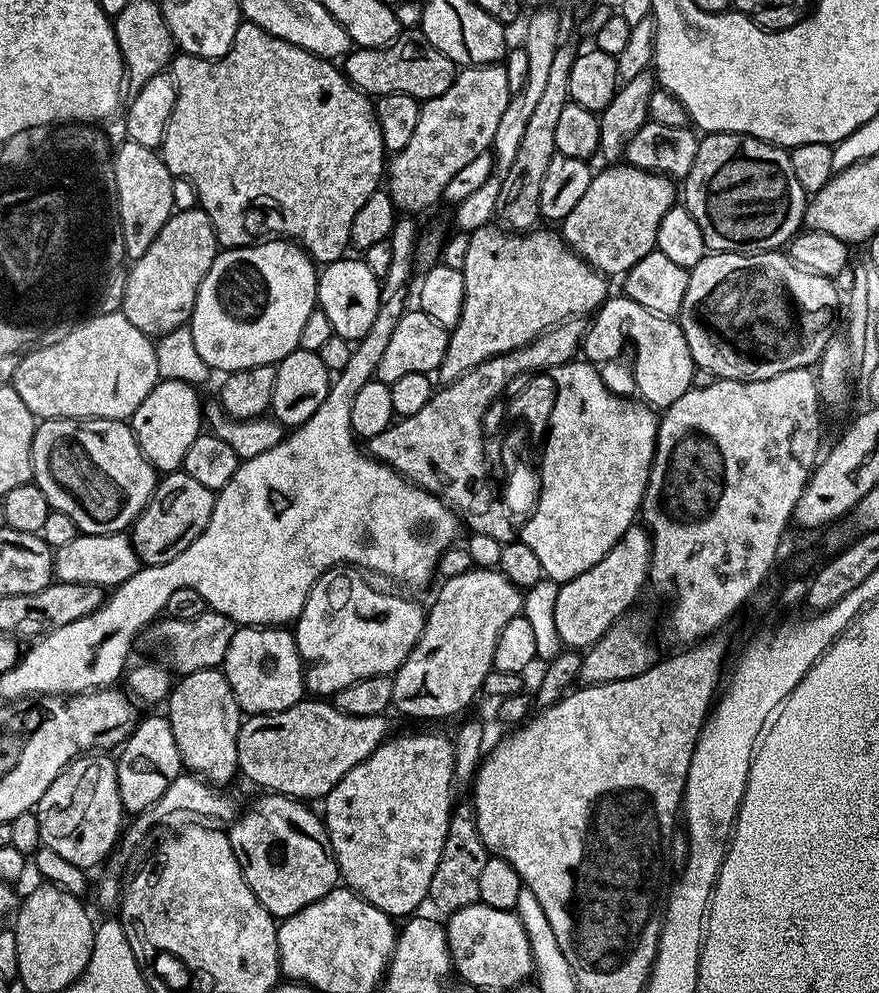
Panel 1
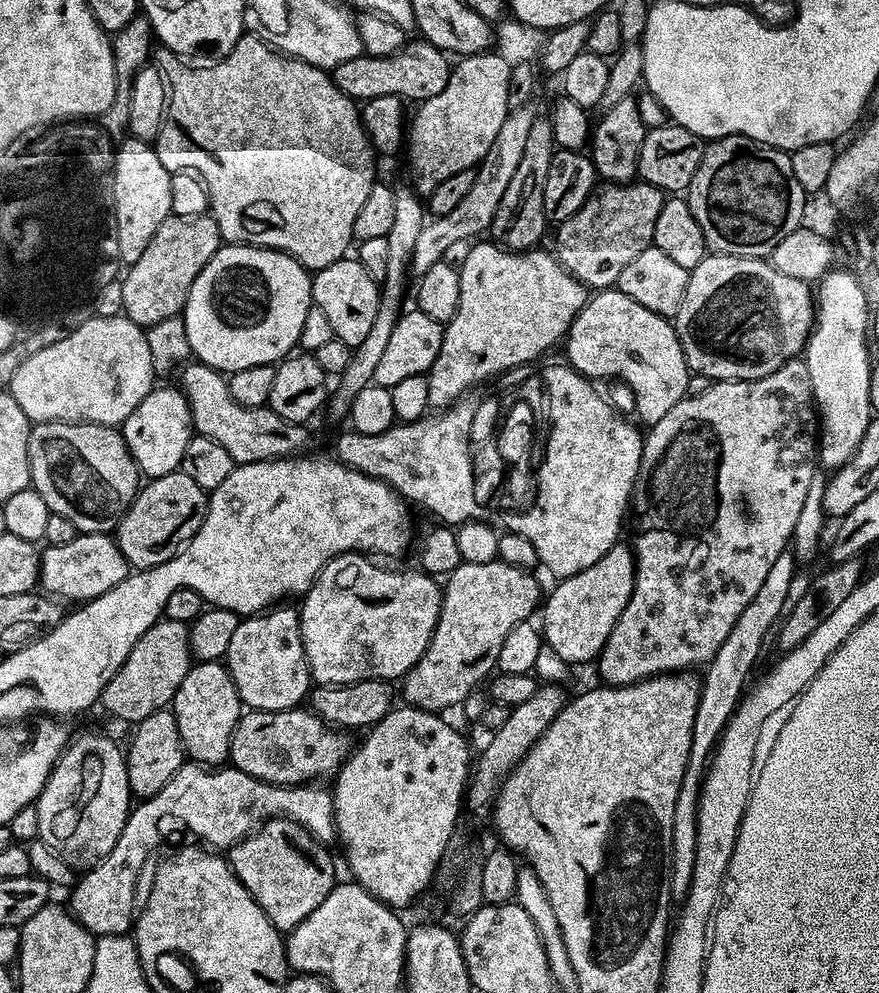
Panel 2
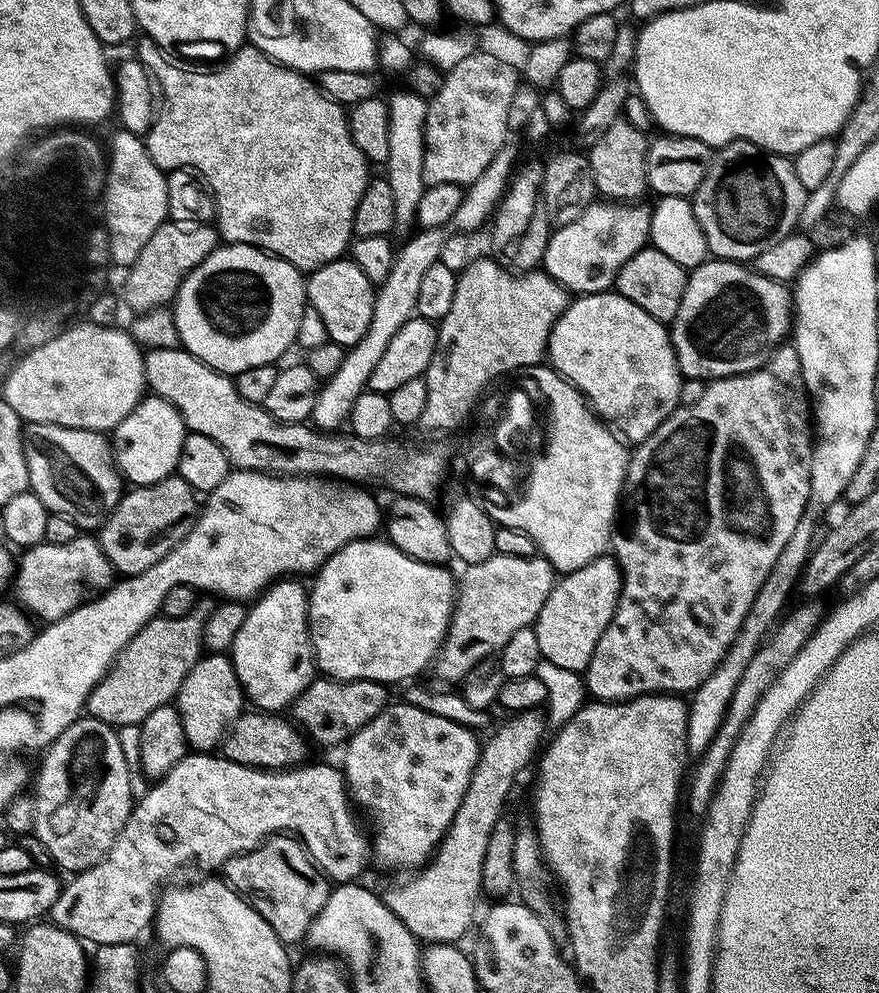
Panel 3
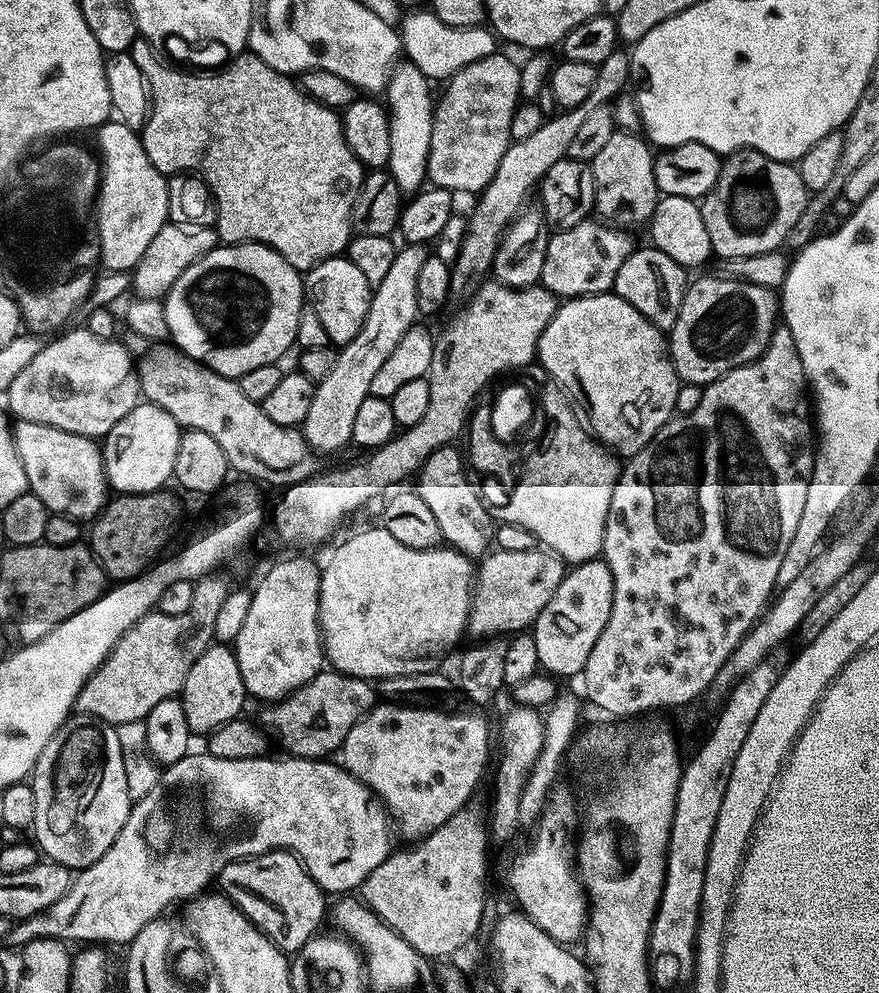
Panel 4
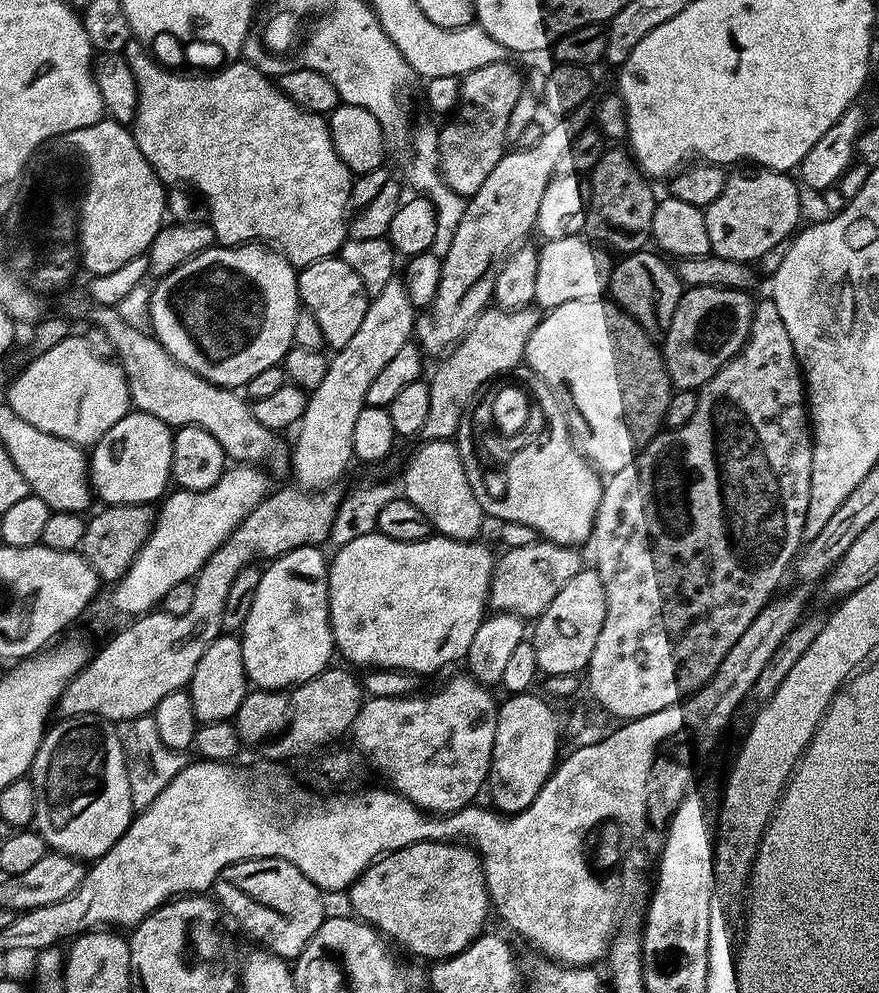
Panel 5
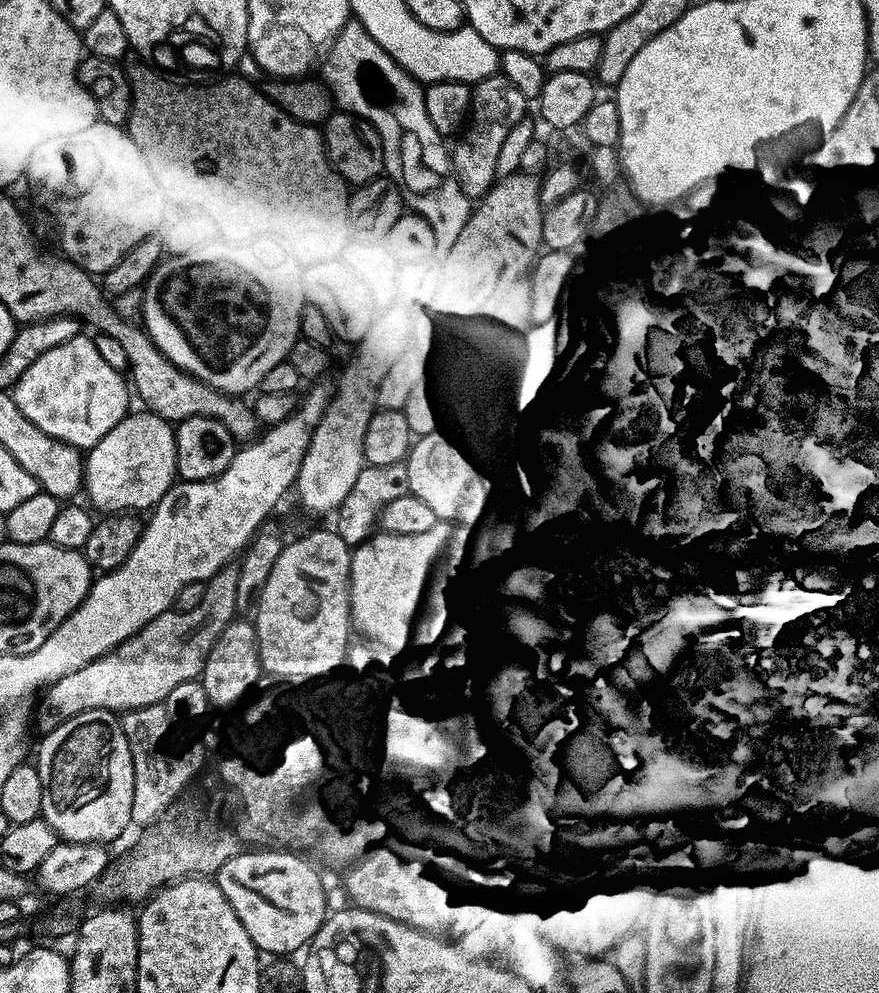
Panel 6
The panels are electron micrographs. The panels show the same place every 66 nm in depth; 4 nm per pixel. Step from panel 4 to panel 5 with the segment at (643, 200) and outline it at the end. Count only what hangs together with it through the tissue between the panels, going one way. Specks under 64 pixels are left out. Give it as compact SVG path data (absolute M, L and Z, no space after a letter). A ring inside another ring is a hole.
M609 147L590 171L592 193L584 232L587 239L605 249L620 252L616 254L627 254L641 251L647 245L644 243L649 243L658 196L652 193L648 185L651 184L649 177L640 171L635 159L621 148Z

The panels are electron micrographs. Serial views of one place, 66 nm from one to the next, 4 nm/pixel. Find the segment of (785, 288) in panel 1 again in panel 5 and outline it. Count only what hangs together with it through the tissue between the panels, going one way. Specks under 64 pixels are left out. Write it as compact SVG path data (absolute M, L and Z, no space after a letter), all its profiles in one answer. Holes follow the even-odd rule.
M688 288L683 293L674 310L674 318L670 322L670 330L662 338L662 355L668 371L668 379L673 389L699 390L708 383L723 364L729 364L744 348L748 335L752 333L752 313L754 300L747 291L739 288Z

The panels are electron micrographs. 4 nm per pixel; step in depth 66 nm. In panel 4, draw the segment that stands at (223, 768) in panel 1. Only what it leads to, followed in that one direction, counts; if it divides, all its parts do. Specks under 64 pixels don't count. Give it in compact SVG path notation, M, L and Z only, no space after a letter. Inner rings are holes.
M213 642L190 666L190 674L186 674L184 688L178 697L182 702L182 710L186 710L186 722L197 737L204 738L231 720L237 719L244 708L246 693L242 682L242 670L238 670L238 658L229 645Z

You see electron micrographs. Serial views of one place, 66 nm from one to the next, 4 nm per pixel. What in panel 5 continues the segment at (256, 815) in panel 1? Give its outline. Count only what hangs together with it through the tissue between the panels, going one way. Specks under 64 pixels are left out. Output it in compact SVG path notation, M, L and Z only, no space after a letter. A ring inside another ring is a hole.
M278 858L239 860L237 864L226 866L218 874L214 885L215 892L219 907L223 911L225 908L260 943L257 945L263 946L276 956L284 957L289 962L295 961L300 951L310 942L310 938L314 938L318 926L322 926L322 922L326 919L322 889L314 882L310 882L310 878L306 878L306 874L298 870L298 866Z

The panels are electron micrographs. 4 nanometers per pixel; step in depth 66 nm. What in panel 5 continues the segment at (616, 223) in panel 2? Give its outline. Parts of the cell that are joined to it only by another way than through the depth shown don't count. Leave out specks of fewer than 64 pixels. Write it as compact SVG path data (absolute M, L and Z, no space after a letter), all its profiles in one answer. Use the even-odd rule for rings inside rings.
M583 235L544 240L539 254L538 278L534 278L534 301L541 309L557 308L562 306L562 302L598 300L609 291L613 257L601 245Z

